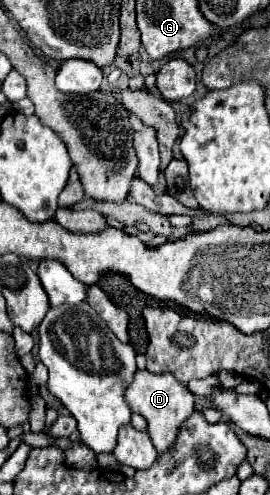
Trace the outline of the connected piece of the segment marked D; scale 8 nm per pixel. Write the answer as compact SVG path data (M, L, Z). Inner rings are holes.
M136 370L132 382L124 392L124 400L128 402L132 412L142 414L148 420L148 434L158 452L166 452L174 442L178 426L194 412L194 394L180 384L172 374L152 374L148 370Z

